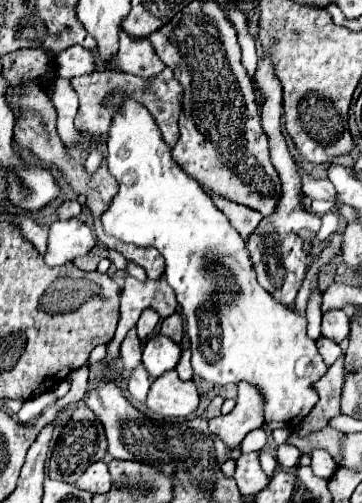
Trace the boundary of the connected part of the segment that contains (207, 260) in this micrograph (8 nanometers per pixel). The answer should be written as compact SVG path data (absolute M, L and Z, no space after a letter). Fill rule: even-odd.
M125 100L121 104L109 128L107 146L107 168L117 178L119 192L101 214L103 230L121 242L131 242L143 248L153 246L163 254L165 278L175 290L177 302L185 314L195 374L205 382L219 386L229 382L237 384L241 380L259 386L265 396L265 424L269 428L297 428L299 422L317 404L319 394L313 384L327 370L315 346L315 340L307 338L305 334L305 316L277 302L267 290L257 284L257 276L243 238L237 234L237 230L233 230L229 218L225 218L225 214L213 204L205 190L173 162L171 148L163 142L155 120L143 104L135 100Z

